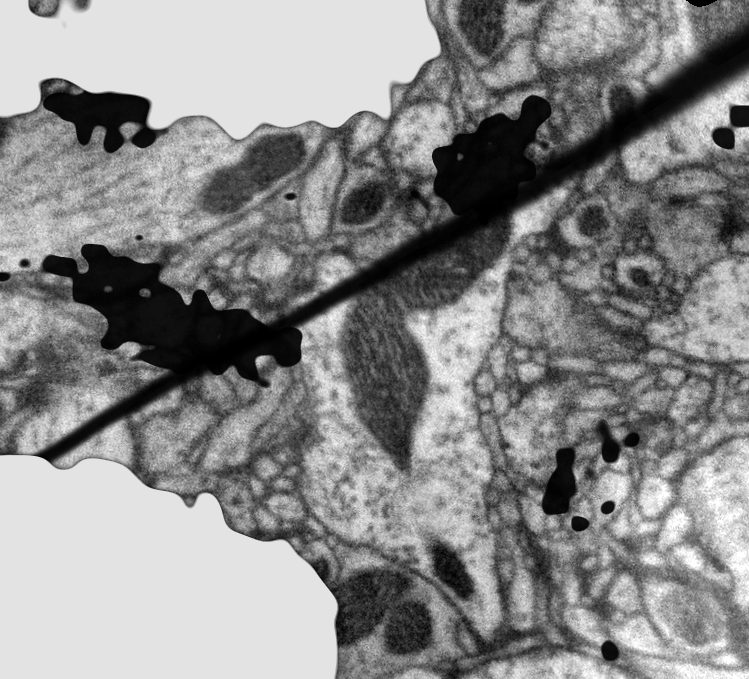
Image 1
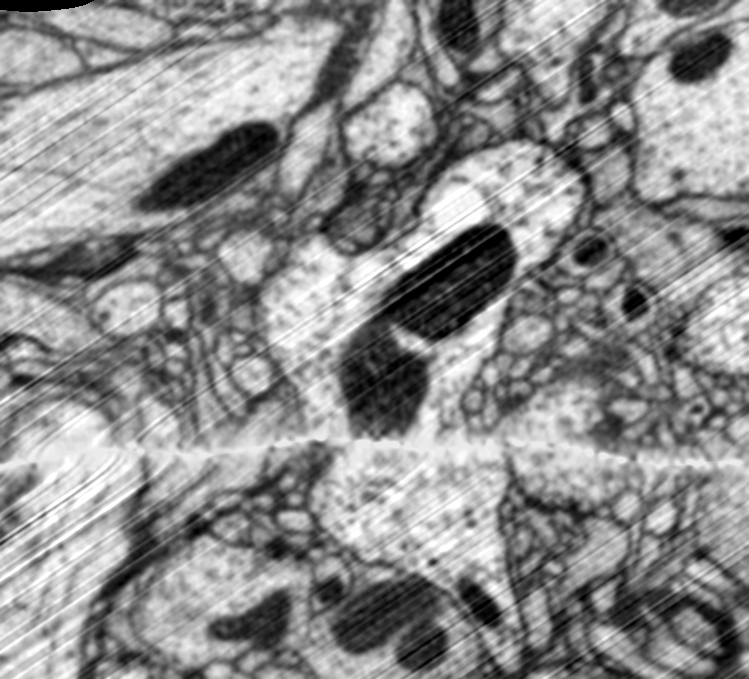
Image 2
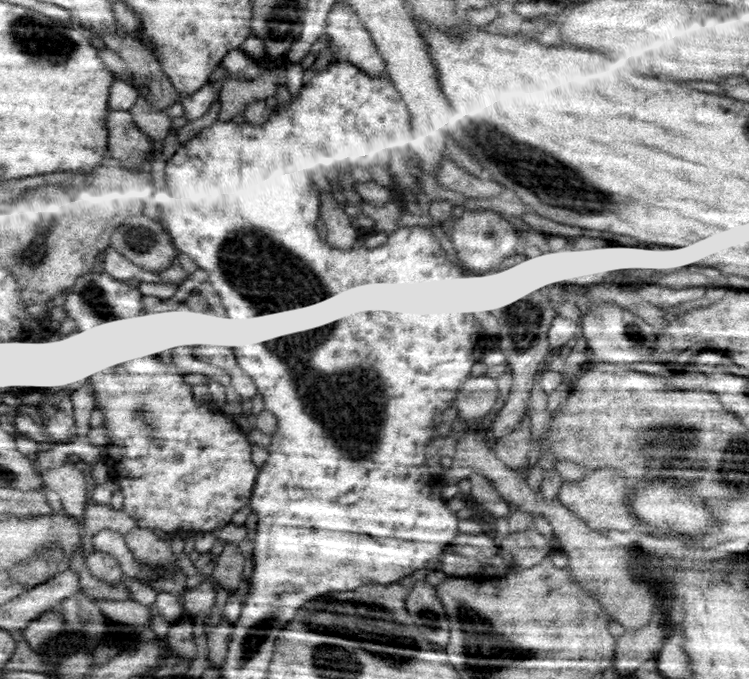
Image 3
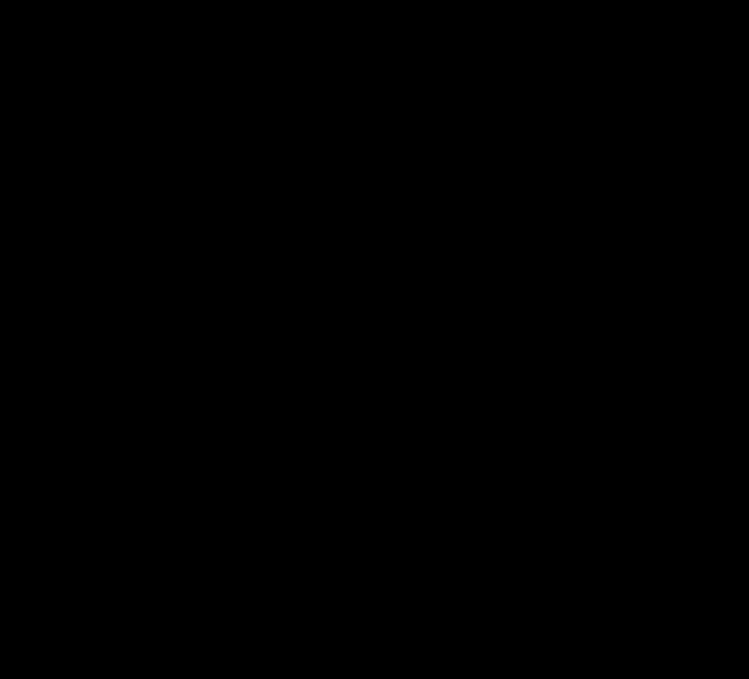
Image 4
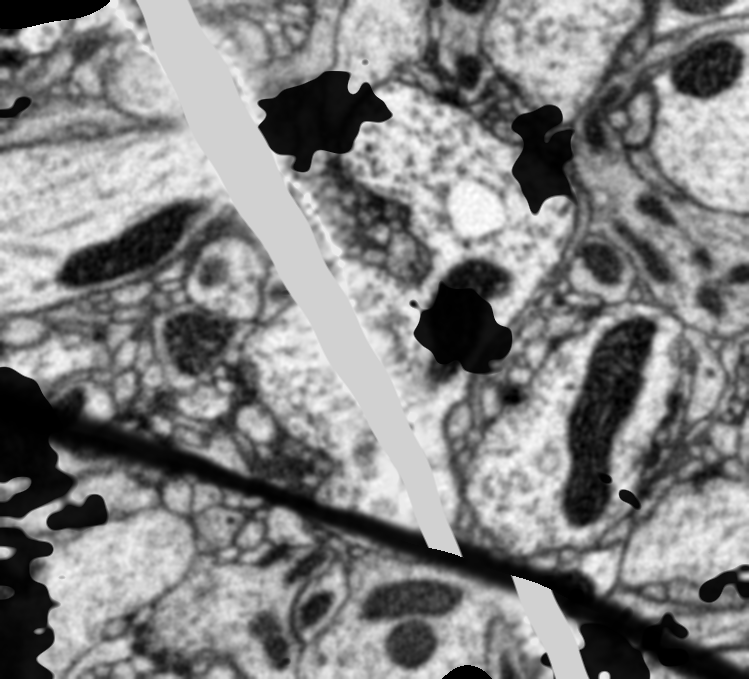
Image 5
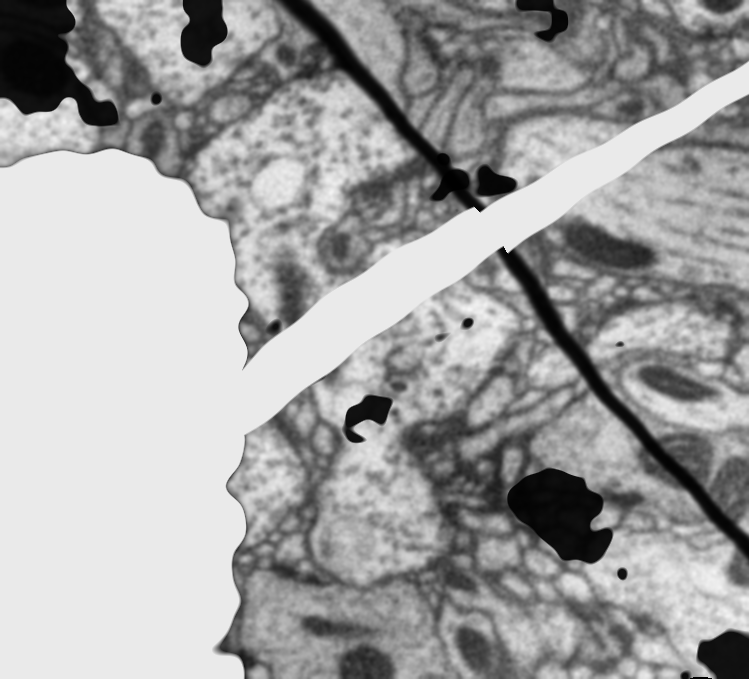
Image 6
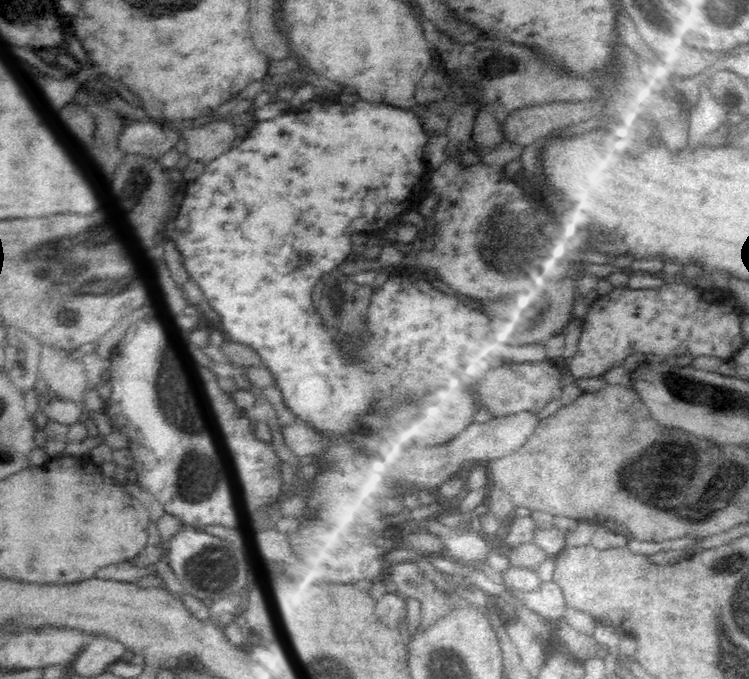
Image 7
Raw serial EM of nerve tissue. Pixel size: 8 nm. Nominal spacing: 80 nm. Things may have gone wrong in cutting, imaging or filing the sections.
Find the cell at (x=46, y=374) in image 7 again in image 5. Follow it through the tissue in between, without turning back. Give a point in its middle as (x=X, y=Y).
(x=710, y=380)

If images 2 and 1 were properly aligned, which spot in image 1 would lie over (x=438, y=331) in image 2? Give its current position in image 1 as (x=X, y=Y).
(x=438, y=310)

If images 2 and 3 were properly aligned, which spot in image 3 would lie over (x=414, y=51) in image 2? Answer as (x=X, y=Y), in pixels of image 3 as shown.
(x=327, y=29)

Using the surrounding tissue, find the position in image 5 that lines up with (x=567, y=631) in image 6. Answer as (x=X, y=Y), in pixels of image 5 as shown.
(x=211, y=616)

